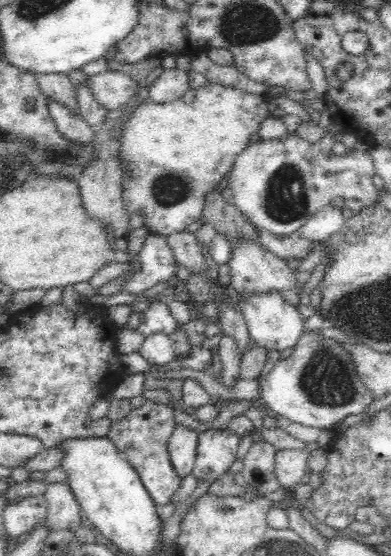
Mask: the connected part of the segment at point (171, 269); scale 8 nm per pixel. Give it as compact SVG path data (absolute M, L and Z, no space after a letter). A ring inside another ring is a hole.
M149 235L138 255L140 271L124 285L124 292L142 294L162 282L173 282L178 264L166 236Z

